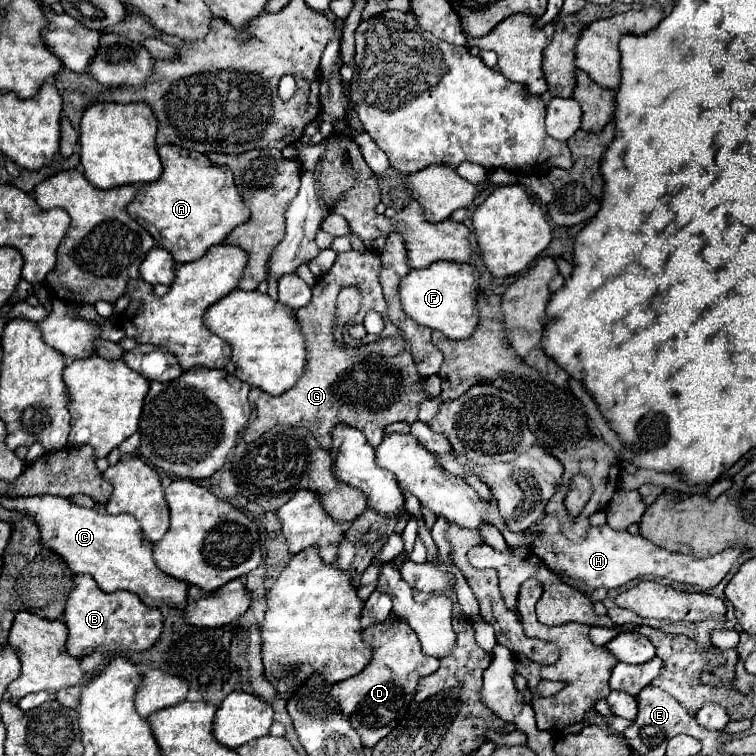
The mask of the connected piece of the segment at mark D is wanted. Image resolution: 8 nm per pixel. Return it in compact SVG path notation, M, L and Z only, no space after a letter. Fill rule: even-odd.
M398 618L372 624L364 630L364 640L372 640L372 644L376 644L376 652L372 654L370 664L356 676L336 682L332 686L332 696L340 700L340 708L352 720L352 726L362 738L362 744L376 746L406 716L418 680L436 672L440 660L424 656L420 652L418 636L414 634L414 630Z

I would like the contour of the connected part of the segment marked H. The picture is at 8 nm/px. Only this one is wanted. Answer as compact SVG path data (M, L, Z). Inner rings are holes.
M556 514L544 516L544 530L538 536L538 542L532 546L534 554L554 572L566 572L570 578L584 582L590 588L618 588L626 582L652 574L658 578L668 578L668 564L676 560L664 548L658 548L648 538L640 534L630 534L628 530L614 530L610 526L590 526L582 536L582 542L572 542L560 532L560 520Z

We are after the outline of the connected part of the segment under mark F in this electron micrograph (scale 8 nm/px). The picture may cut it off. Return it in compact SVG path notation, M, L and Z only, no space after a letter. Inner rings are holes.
M434 262L424 270L410 270L410 274L400 282L402 308L418 324L438 330L448 338L460 340L472 336L478 326L478 282L480 274L474 264Z

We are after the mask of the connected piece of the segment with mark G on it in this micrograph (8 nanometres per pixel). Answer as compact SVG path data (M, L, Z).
M342 252L338 254L332 268L316 282L312 288L310 304L302 306L296 316L304 324L304 334L308 336L308 372L294 388L276 398L258 398L256 400L256 418L246 428L244 440L252 442L260 438L266 430L276 424L304 426L314 432L322 448L332 446L332 432L336 426L344 424L360 430L368 444L376 448L382 442L384 428L392 422L416 422L420 402L428 400L424 392L424 376L416 370L414 364L396 362L396 358L382 358L376 354L356 354L346 348L340 348L336 342L336 298L340 288L356 284L362 288L362 294L380 294L380 254L366 252Z

